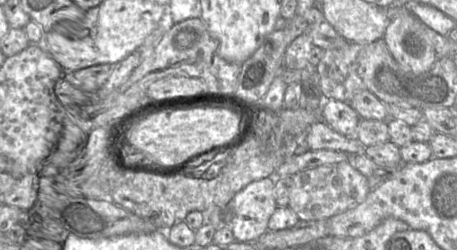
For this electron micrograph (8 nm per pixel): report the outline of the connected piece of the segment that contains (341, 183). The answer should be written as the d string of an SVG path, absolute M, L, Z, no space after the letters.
M349 161L326 164L298 172L292 177L289 208L302 221L327 220L361 204L371 191L366 177Z

